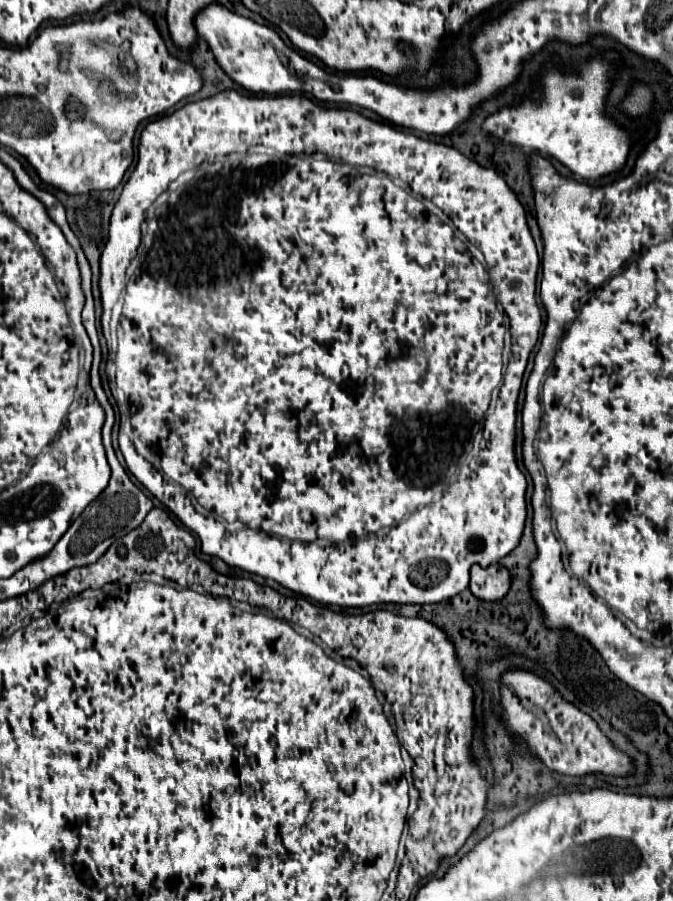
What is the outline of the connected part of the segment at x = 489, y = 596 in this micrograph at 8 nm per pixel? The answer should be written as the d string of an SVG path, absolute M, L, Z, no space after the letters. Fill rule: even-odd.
M475 564L471 568L471 584L469 590L483 598L483 600L501 600L511 588L511 574L501 564L491 564L487 568L481 568Z

